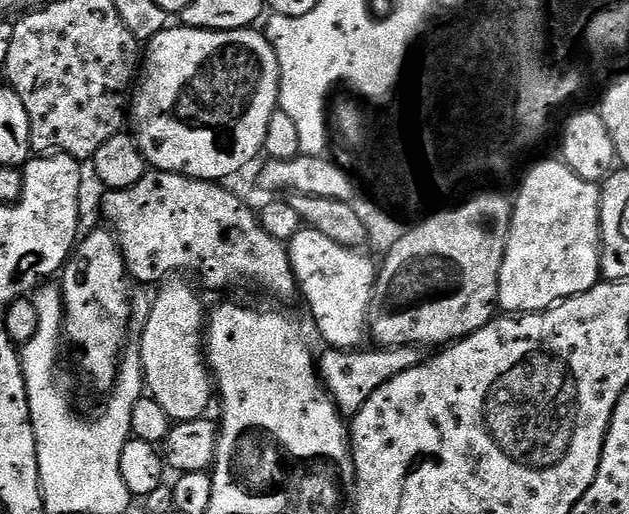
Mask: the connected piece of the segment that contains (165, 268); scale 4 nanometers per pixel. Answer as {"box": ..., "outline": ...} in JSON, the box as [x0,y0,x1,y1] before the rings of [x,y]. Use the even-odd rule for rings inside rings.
{"box":[101,171,298,300],"outline":[[[146,171],[145,177],[130,188],[106,191],[101,200],[104,223],[112,232],[125,259],[125,271],[141,284],[160,285],[174,274],[198,272],[209,288],[225,288],[240,280],[254,280],[265,292],[277,300],[289,300],[298,295],[297,280],[287,259],[287,248],[282,241],[271,238],[263,230],[258,213],[252,212],[224,183],[196,180],[178,172]]]}

